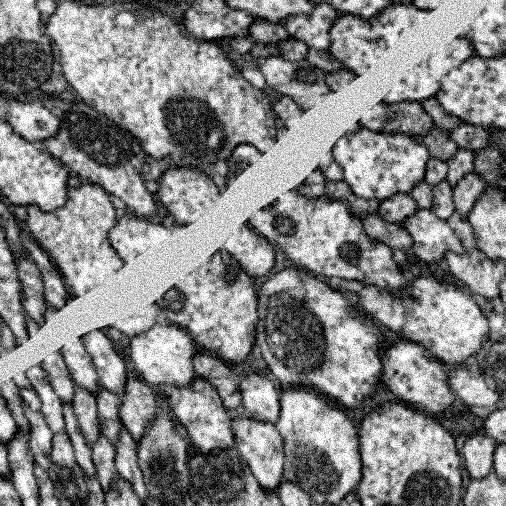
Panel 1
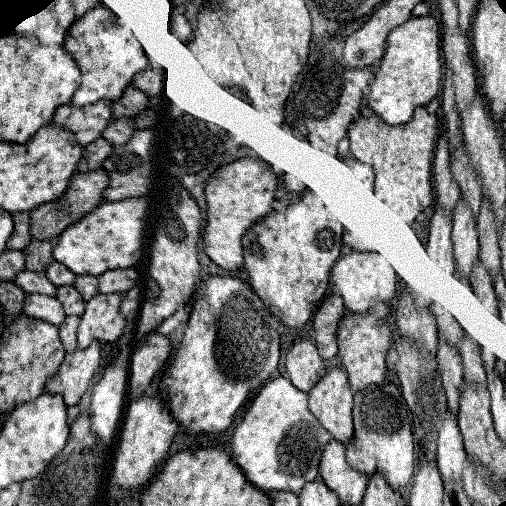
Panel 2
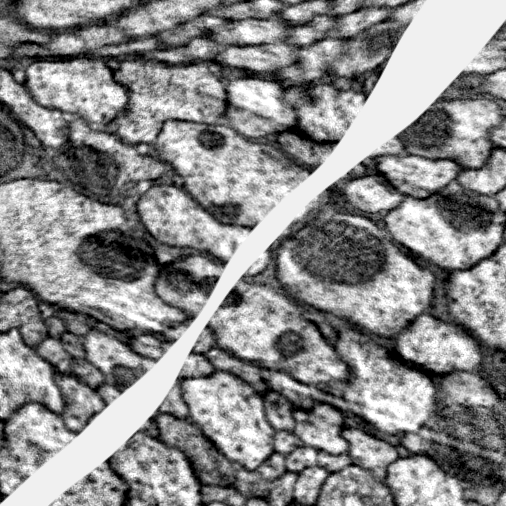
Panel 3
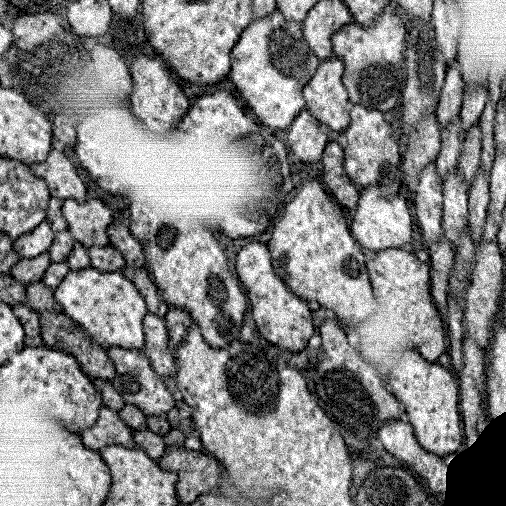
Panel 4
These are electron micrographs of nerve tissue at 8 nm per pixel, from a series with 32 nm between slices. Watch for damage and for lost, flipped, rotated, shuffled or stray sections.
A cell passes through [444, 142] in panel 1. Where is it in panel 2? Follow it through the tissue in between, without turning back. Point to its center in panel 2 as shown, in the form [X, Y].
[38, 254]

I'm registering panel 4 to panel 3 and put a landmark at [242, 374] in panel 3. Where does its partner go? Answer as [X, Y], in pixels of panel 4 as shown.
[140, 284]

